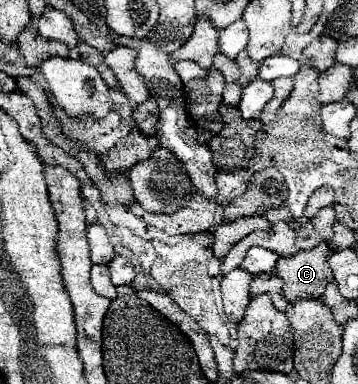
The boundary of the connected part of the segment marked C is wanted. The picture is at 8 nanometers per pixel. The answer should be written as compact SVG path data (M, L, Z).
M323 242L313 250L299 250L289 258L279 258L277 274L285 280L283 296L289 302L299 298L321 298L329 282L333 282L333 270L327 264L329 244Z

